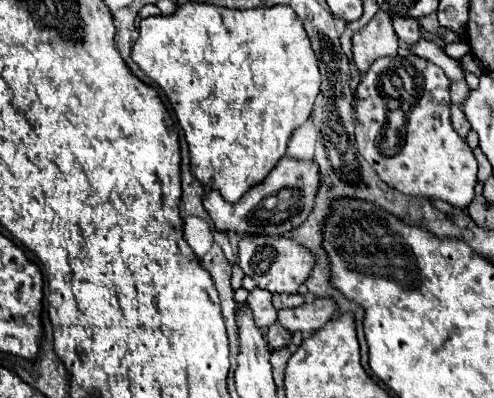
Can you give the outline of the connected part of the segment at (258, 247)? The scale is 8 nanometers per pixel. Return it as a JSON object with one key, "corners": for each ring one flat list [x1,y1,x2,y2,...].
{"corners":[[249,236,239,242,239,264,243,272,257,280,259,288,265,288,269,292,297,292,297,288,309,278,315,256,309,248,303,244,297,244,295,240,287,236,271,238,271,236]]}

